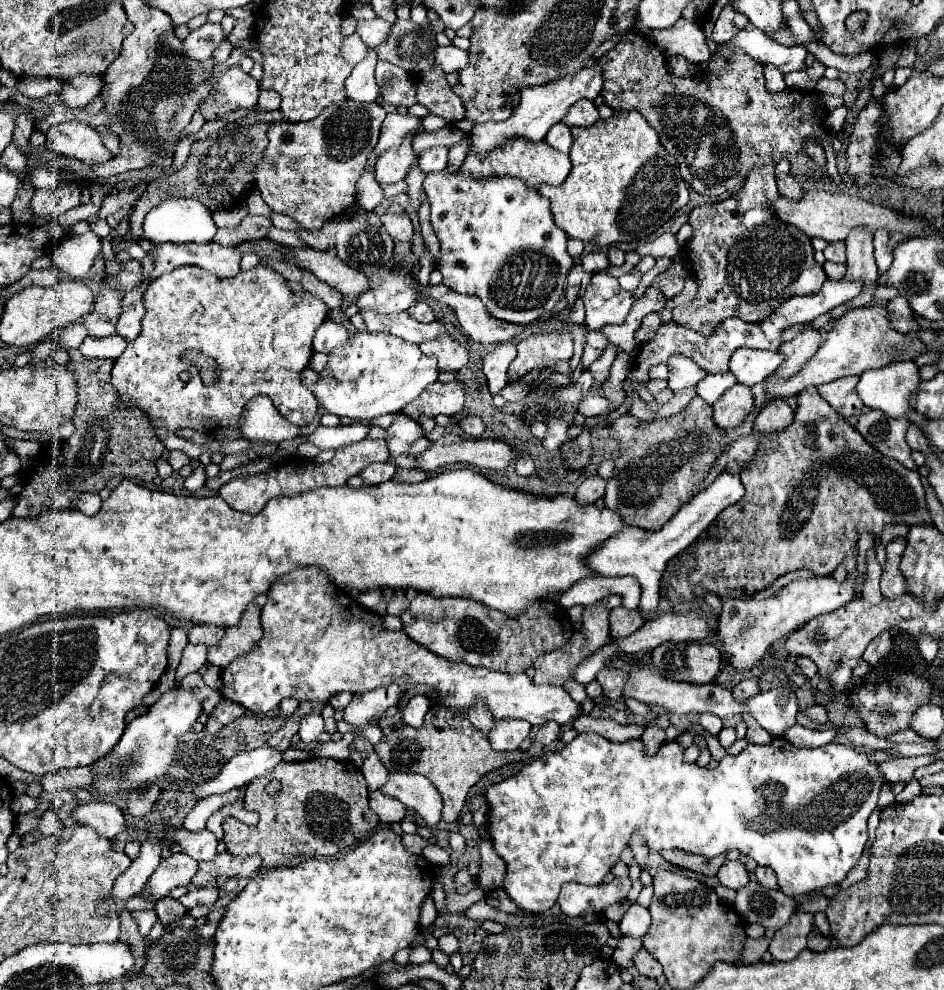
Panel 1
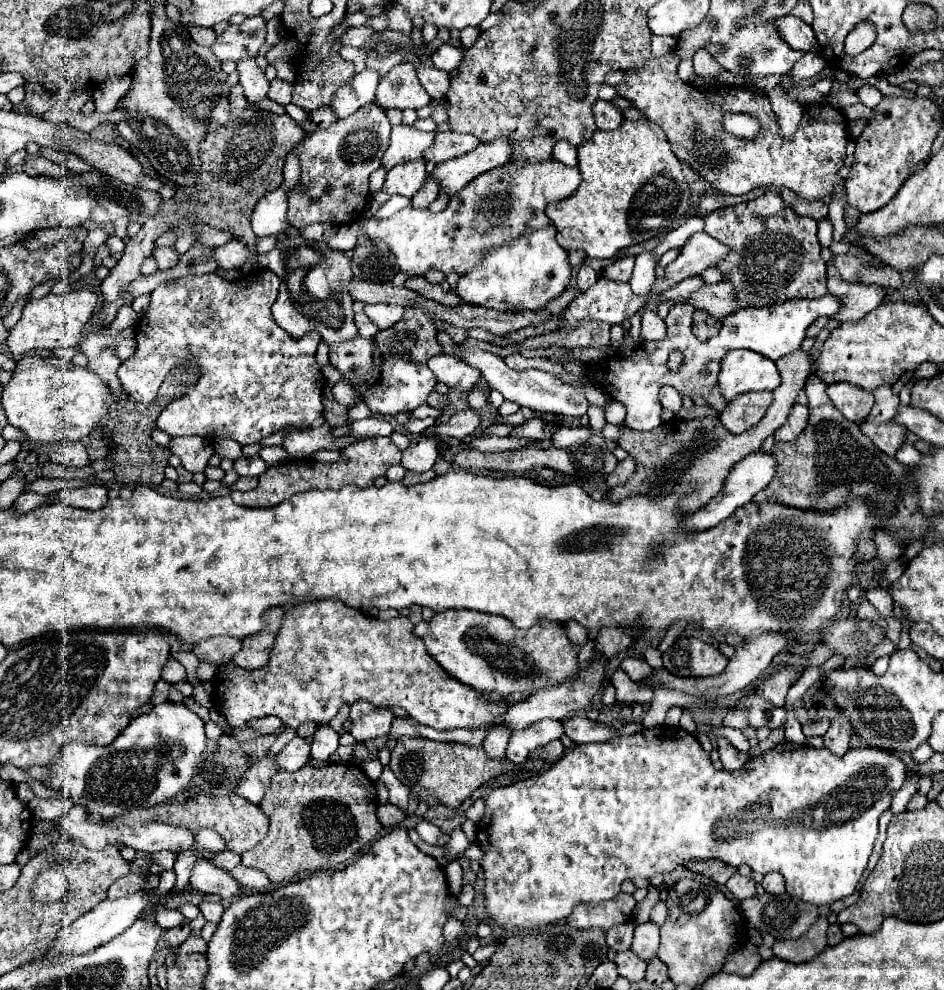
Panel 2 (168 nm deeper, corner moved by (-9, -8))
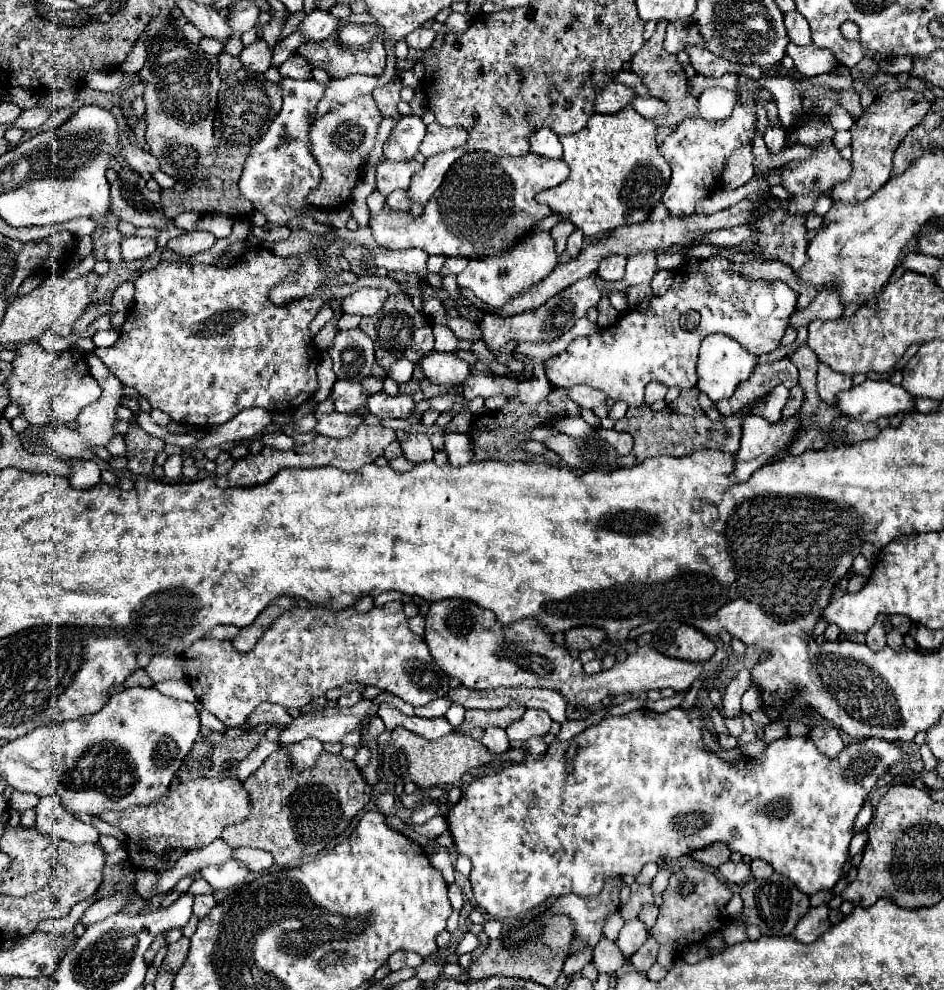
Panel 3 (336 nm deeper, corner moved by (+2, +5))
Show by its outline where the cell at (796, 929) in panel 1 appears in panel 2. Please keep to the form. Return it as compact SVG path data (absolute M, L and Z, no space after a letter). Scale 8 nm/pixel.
M820 916L804 936L800 936L798 940L776 940L772 950L782 960L790 962L812 960L826 948L826 930L828 930L828 920Z

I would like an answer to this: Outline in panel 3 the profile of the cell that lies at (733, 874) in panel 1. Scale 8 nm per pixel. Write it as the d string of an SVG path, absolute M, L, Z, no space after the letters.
M727 861L725 865L719 867L719 871L729 883L737 883L737 885L745 883L751 877L751 867L747 863L743 863L743 861L739 861L739 863Z

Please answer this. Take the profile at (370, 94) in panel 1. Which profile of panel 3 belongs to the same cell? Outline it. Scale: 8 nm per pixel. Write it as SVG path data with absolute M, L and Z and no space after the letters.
M281 79L279 87L283 95L283 107L271 123L267 135L257 145L253 145L239 179L239 189L253 203L253 207L275 225L285 225L289 229L307 229L311 233L329 233L331 227L319 225L309 215L305 215L305 209L309 209L305 197L313 189L317 189L321 179L321 169L309 153L307 133L315 107L327 91L327 85L315 79Z

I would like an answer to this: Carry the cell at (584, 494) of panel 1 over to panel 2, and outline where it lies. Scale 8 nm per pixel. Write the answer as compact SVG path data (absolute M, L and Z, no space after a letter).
M628 456L626 460L620 460L620 462L618 462L618 466L616 466L616 470L614 470L614 478L608 478L608 480L606 480L608 488L618 486L620 482L626 482L626 480L634 474L634 468L636 468L634 458L630 458L630 456Z

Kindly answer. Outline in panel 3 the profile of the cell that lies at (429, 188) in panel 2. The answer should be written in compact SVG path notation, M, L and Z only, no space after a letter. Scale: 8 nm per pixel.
M393 191L391 195L387 195L387 203L389 203L389 207L393 207L397 211L407 211L411 205L407 191Z

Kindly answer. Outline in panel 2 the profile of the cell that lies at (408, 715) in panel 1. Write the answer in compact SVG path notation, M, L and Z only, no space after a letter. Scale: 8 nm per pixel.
M394 718L392 720L392 726L390 726L390 732L388 732L388 738L398 738L398 736L418 736L418 730L416 726L410 722L410 720L404 720L404 718Z

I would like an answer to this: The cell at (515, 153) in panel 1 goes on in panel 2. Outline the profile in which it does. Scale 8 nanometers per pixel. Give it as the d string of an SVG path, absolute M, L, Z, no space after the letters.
M556 160L520 166L508 162L476 176L448 202L446 210L440 214L408 206L386 220L362 218L340 226L338 234L330 238L328 246L342 252L352 250L358 234L362 232L374 242L384 242L398 258L400 272L404 274L424 276L428 270L466 274L476 268L482 262L482 256L494 250L494 246L504 246L518 236L552 226L552 220L548 220L544 214L546 206L550 202L568 198L580 186L580 182L582 176L578 168L564 166Z

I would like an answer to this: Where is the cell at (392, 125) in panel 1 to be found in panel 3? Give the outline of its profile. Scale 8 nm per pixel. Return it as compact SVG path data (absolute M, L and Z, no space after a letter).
M401 117L395 121L389 139L383 145L383 153L387 161L403 161L411 159L419 151L419 143L425 135L425 123L421 117Z

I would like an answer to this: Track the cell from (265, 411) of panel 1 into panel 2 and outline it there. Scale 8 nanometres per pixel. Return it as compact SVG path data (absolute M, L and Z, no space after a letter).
M328 424L312 430L294 430L292 434L286 434L282 446L288 450L292 458L306 458L316 450L324 450L334 444L332 428Z

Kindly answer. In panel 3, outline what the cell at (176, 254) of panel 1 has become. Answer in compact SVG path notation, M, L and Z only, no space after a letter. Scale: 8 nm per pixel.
M129 237L121 241L123 259L145 259L157 249L157 239L153 237Z

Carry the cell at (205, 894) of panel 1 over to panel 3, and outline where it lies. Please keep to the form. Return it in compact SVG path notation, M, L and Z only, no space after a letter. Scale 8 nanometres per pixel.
M195 895L195 903L193 903L193 913L197 917L205 917L213 907L215 907L215 897L213 895Z

